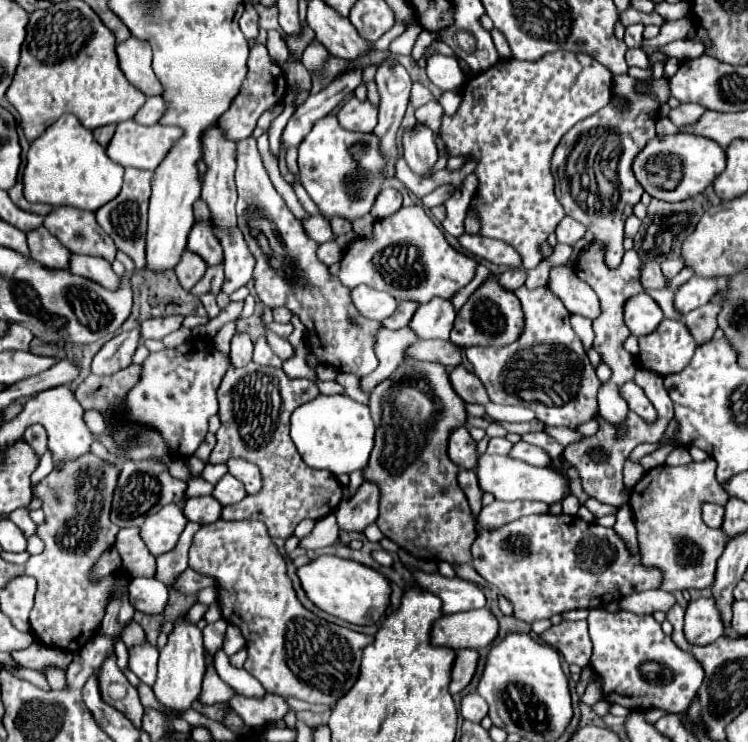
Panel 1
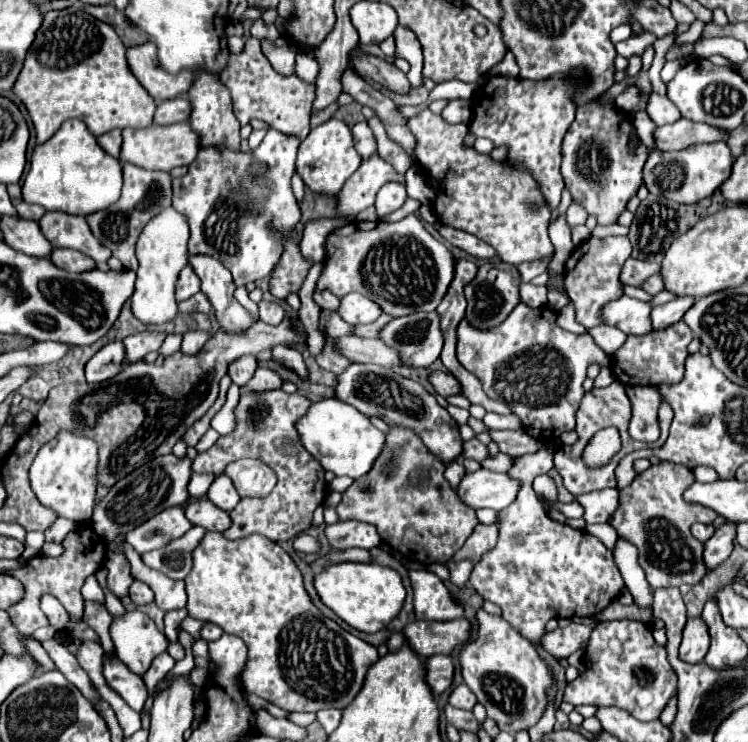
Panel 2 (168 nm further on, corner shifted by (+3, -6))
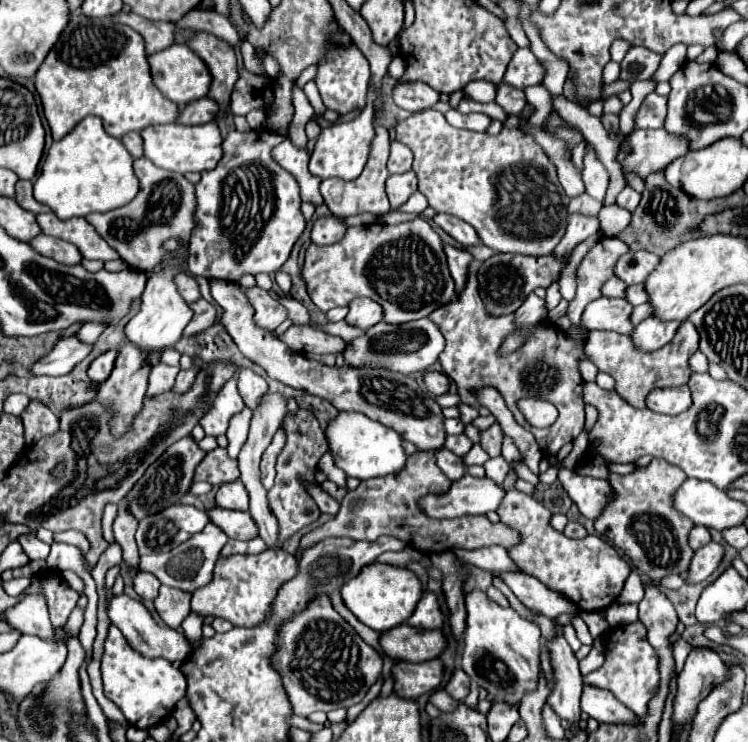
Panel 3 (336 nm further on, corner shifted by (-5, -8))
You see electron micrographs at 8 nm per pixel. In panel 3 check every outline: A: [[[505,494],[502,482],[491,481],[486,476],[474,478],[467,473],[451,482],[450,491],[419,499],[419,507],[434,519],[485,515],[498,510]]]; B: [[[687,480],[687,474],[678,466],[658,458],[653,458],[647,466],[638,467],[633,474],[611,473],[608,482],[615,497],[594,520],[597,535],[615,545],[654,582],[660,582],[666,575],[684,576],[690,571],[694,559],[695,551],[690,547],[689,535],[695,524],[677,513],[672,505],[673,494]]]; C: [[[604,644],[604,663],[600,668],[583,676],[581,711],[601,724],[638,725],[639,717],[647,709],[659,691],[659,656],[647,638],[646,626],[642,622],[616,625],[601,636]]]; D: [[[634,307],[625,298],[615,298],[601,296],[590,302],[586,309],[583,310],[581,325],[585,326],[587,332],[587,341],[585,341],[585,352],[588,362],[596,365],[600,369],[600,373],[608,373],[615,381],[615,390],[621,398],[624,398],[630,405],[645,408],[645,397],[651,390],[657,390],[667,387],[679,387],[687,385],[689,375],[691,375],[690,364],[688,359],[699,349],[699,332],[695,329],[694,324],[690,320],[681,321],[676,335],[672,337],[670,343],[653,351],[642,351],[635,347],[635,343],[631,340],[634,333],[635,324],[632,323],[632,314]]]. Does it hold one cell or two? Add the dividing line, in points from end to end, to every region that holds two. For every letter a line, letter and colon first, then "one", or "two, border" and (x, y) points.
A: one
B: one
C: two, border (583, 685), (598, 686), (608, 690), (621, 703), (625, 704), (639, 716)
D: two, border (587, 332), (594, 329), (604, 329), (630, 335)

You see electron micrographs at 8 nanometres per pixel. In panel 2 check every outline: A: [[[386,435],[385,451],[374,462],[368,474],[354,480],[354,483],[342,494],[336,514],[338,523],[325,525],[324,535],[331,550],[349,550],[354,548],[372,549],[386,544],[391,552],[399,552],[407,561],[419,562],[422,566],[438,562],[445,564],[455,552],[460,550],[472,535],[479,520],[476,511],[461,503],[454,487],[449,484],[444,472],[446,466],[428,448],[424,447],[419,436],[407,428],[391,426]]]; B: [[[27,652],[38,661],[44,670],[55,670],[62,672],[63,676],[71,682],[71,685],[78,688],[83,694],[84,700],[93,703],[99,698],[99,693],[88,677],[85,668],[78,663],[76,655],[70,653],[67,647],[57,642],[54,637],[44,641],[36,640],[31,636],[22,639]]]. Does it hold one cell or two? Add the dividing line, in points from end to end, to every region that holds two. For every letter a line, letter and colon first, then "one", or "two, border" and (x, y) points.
A: two, border (338, 523), (348, 519), (370, 523), (375, 528), (382, 542)
B: two, border (41, 641), (40, 644), (57, 668)

